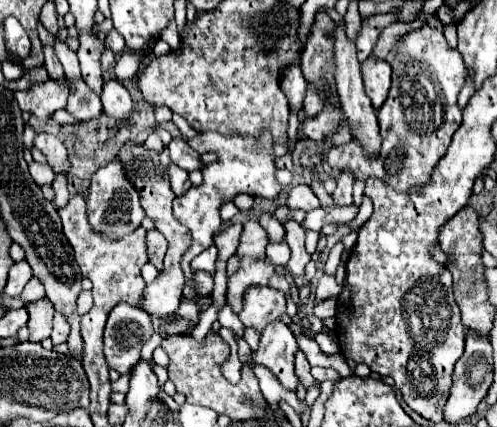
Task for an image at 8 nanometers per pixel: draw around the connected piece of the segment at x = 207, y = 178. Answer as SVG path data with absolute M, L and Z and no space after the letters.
M261 131L261 139L251 139L251 137L229 137L229 135L219 135L219 133L197 133L193 139L189 139L189 145L197 153L207 153L215 151L219 155L217 163L211 163L203 169L203 183L199 187L191 187L187 193L177 197L173 201L173 215L177 221L181 221L185 227L191 231L191 249L181 259L181 269L186 278L186 284L194 287L197 283L193 281L191 261L199 253L205 251L214 237L222 231L222 219L220 209L223 203L233 201L235 195L239 193L255 193L257 197L263 199L275 199L281 191L281 185L275 181L275 157L273 157L273 139L269 131Z

